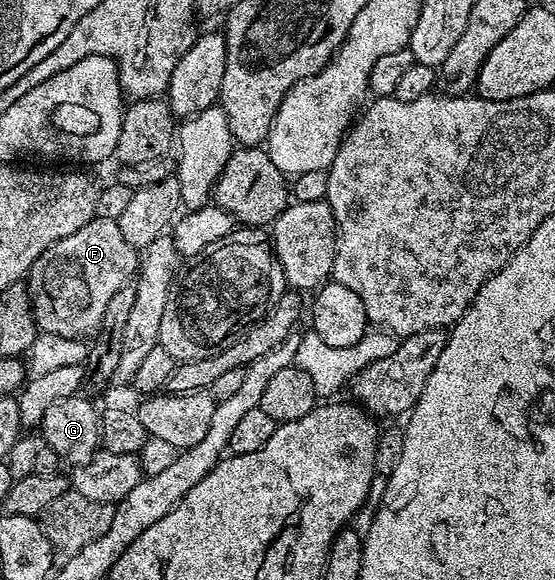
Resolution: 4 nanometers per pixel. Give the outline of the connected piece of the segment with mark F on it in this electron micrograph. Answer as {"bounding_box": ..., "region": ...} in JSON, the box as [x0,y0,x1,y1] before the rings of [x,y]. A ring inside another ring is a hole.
{"bounding_box":[28,217,139,339],"region":[[[91,217],[72,236],[64,236],[32,264],[28,275],[31,308],[39,331],[54,336],[89,339],[102,324],[104,307],[125,282],[137,275],[139,251],[124,240],[113,218]]]}

